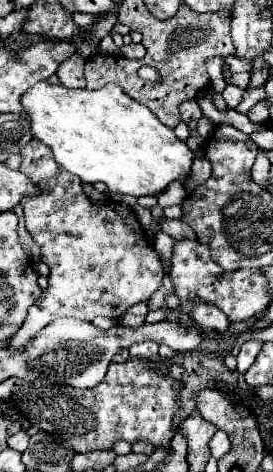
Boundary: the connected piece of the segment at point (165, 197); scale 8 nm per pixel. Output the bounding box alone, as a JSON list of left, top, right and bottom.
[158,180,186,208]

